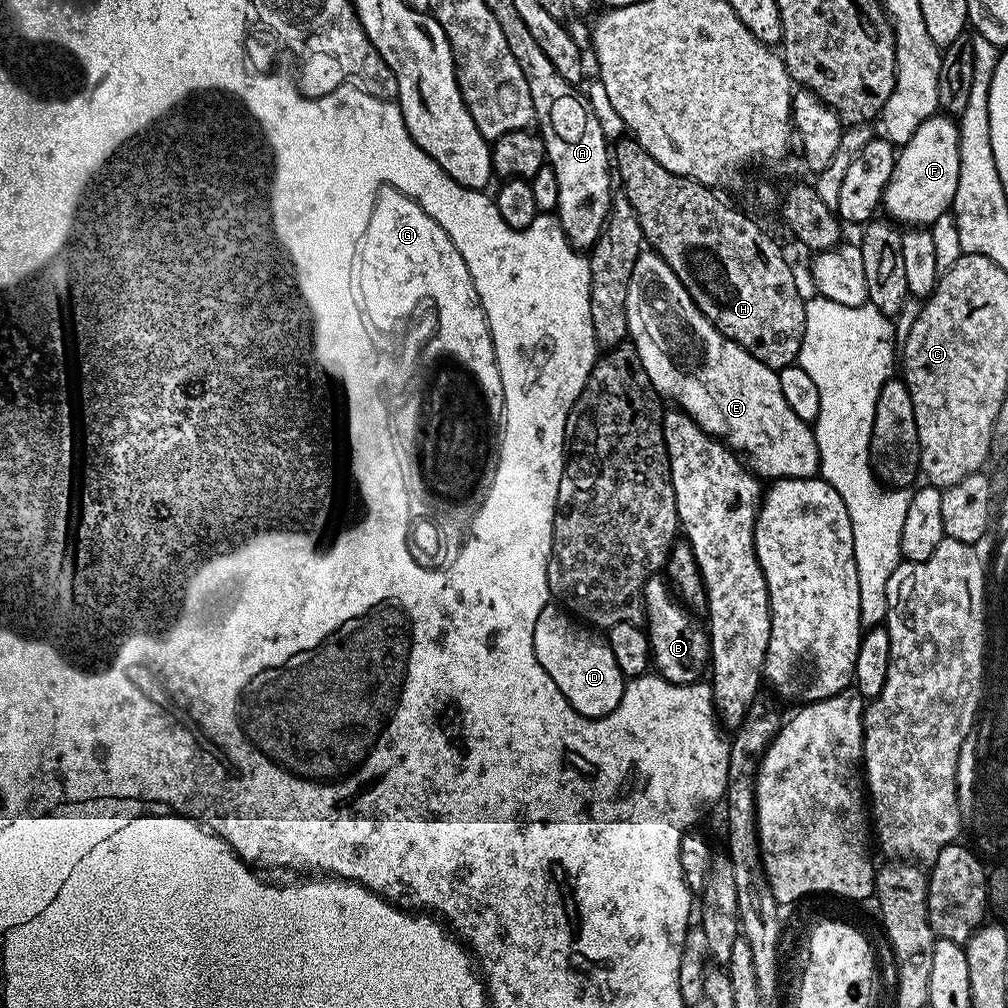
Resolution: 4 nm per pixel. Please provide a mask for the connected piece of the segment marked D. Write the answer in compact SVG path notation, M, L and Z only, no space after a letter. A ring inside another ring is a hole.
M549 606L538 614L536 637L532 639L534 654L542 670L554 678L554 686L558 686L573 712L589 718L609 716L618 702L622 702L626 683L622 670L618 670L618 662L614 662L607 639L592 632L595 631L569 615L563 607Z

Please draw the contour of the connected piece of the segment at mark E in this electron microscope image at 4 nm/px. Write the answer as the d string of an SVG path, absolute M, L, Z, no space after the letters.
M640 252L638 262L634 262L634 271L630 273L630 290L626 290L626 318L629 337L635 341L638 358L642 358L642 366L646 366L646 374L650 374L650 382L656 392L667 401L674 400L675 405L705 433L724 440L733 451L746 458L757 477L765 481L768 479L768 482L807 480L819 473L820 451L815 431L790 409L782 394L779 373L759 362L740 344L722 335L702 314L702 310L698 310L688 287L657 252Z

